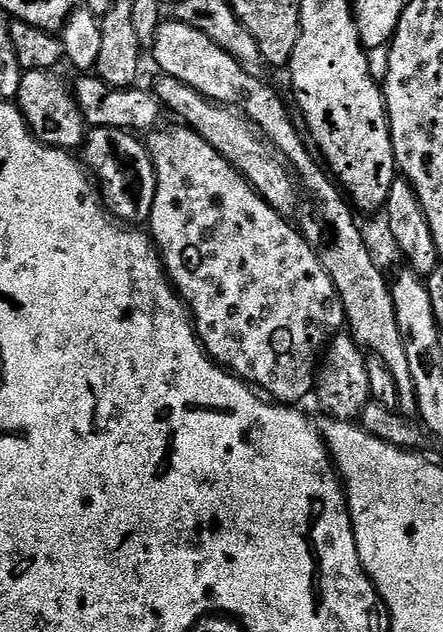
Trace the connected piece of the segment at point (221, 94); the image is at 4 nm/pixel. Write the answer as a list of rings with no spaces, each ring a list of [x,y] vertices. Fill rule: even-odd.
[[[174,18],[169,19],[169,24],[168,21],[161,23],[156,32],[156,44],[150,49],[150,56],[156,59],[163,75],[178,78],[178,82],[186,82],[186,86],[194,86],[194,90],[198,90],[198,94],[208,100],[241,108],[260,127],[262,134],[298,177],[303,191],[312,195],[312,200],[316,203],[316,216],[320,220],[306,221],[303,235],[309,244],[318,246],[322,266],[326,274],[330,274],[340,295],[350,335],[362,349],[378,354],[378,358],[382,358],[382,362],[390,366],[390,374],[394,374],[394,382],[398,382],[399,411],[409,418],[415,417],[417,410],[414,378],[410,378],[410,361],[406,358],[406,346],[402,346],[402,334],[398,334],[398,318],[394,314],[389,277],[384,277],[383,270],[376,265],[376,260],[364,241],[364,232],[356,221],[357,213],[353,205],[346,199],[337,181],[319,163],[316,165],[312,161],[312,156],[308,153],[309,145],[298,124],[296,129],[283,98],[266,81],[251,76],[248,73],[251,71],[245,65],[235,60],[206,34],[179,24]],[[324,228],[328,231],[325,240]]]

